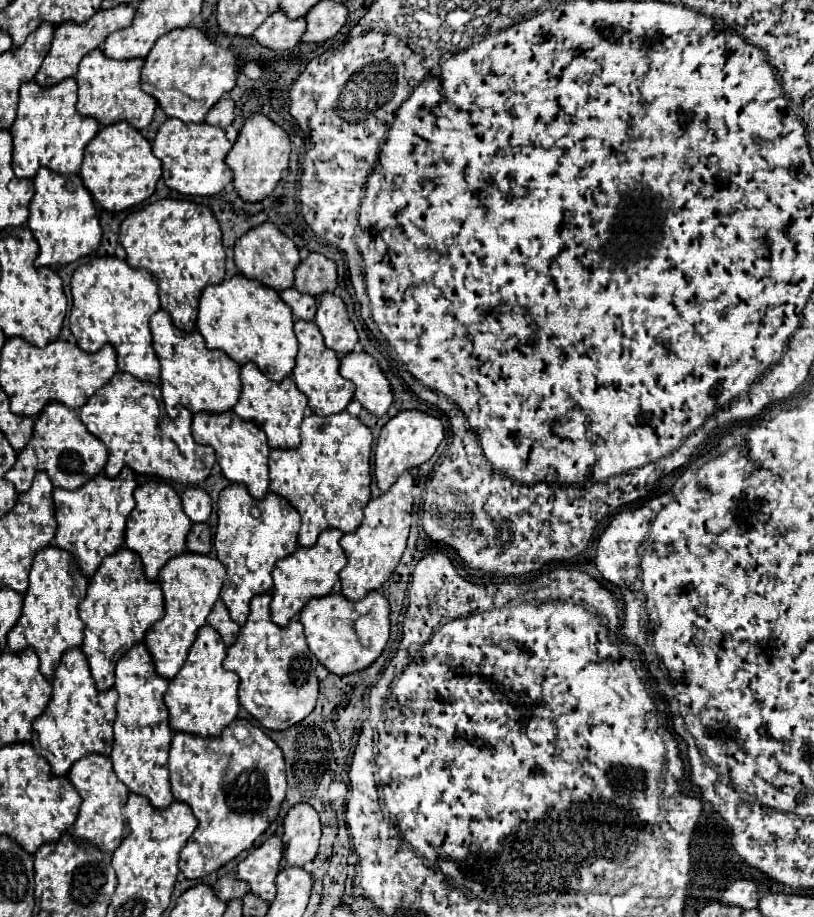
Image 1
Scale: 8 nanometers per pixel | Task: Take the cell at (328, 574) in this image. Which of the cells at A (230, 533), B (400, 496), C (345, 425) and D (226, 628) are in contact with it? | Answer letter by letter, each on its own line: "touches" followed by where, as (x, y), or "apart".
A: touches (276, 563)
B: touches (344, 554)
C: touches (319, 535)
D: apart

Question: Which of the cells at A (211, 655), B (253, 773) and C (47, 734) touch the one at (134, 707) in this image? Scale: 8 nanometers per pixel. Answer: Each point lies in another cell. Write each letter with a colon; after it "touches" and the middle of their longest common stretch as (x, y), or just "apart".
A: touches (167, 708)
B: touches (168, 769)
C: touches (113, 720)

